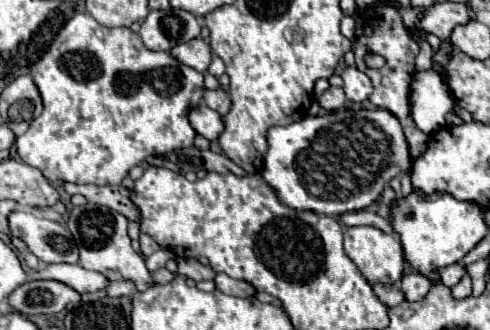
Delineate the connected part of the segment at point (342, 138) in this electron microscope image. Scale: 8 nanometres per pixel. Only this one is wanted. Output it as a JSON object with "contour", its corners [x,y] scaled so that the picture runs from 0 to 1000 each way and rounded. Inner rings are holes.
{"contour":[[[690,330],[661,355],[620,355],[580,385],[555,385],[531,524],[584,627],[686,658],[747,633],[800,536],[837,506],[837,452],[800,342]]]}

